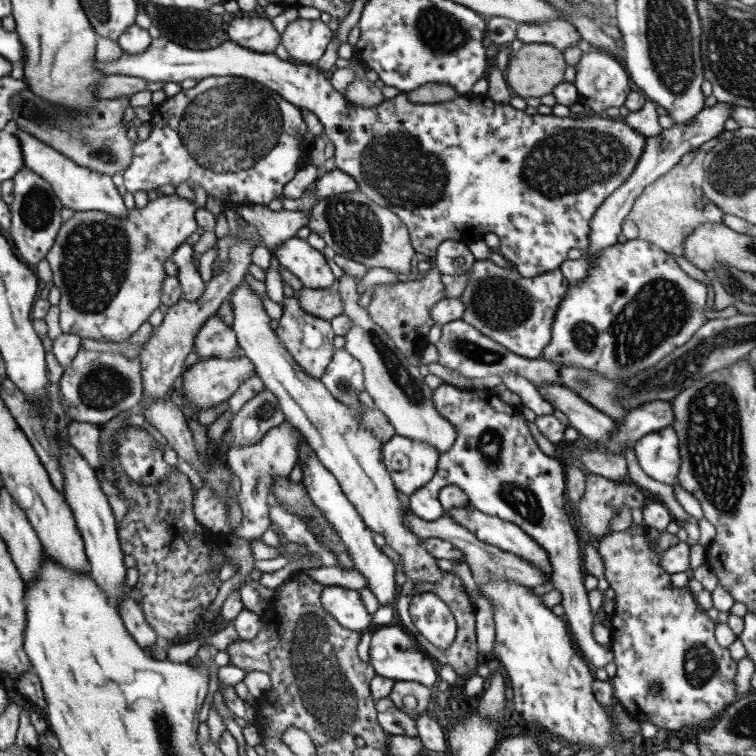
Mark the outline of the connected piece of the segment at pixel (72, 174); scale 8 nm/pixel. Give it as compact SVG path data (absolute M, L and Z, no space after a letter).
M17 127L13 134L19 142L24 166L47 182L63 208L77 212L89 212L89 210L103 212L103 214L113 216L120 221L127 216L129 210L123 205L122 197L117 193L108 174L75 164L69 157L61 155L45 143L35 139L33 135L29 135Z

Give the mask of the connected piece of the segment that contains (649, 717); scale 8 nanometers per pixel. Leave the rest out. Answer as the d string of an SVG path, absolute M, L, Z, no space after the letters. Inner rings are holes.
M631 524L625 531L605 533L597 542L597 553L603 561L603 576L609 589L615 595L615 606L610 618L609 647L615 674L609 680L615 700L625 708L629 718L635 721L647 721L657 728L673 734L682 726L700 726L715 718L728 704L738 700L735 693L736 662L730 657L726 648L719 647L715 641L714 624L695 602L694 594L684 588L671 585L670 576L659 568L659 555L678 544L676 535L663 530L655 539L655 550L647 544L647 526ZM651 685L661 685L659 694L651 694Z

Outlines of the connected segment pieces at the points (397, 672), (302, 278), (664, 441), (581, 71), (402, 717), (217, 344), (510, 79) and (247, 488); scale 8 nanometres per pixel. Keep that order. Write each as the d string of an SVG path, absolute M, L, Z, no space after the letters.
M381 626L369 630L368 663L374 673L383 678L395 681L417 682L427 688L434 688L439 682L438 668L433 668L433 662L425 654L415 638L404 629L395 626Z
M299 237L273 244L273 253L279 264L294 274L302 286L311 289L326 289L335 283L322 251L315 250Z
M671 426L647 433L633 444L641 470L657 483L673 486L680 465L678 438Z
M592 48L588 53L583 53L579 62L573 66L575 70L575 90L579 99L592 111L603 112L606 108L618 108L623 106L627 94L632 87L623 63L605 51Z
M387 697L374 701L375 719L387 735L416 737L415 721L408 714L401 712Z
M214 312L199 328L193 341L193 350L199 356L218 359L236 359L243 357L237 355L236 336L224 320Z
M538 43L521 45L512 56L509 56L507 67L503 71L504 80L513 95L526 98L538 98L552 94L555 86L564 82L563 73L567 64L560 50L554 46Z
M281 421L277 426L253 444L243 447L229 448L223 454L223 462L237 476L240 482L237 503L242 512L242 522L234 534L242 539L259 539L263 531L272 526L267 515L267 496L270 486L277 477L287 477L298 460L298 438L302 434L287 421Z

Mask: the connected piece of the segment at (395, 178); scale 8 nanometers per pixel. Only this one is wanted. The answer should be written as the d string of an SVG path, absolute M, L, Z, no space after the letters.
M161 34L161 36L151 39L149 46L139 54L129 54L122 50L119 59L114 62L99 63L94 58L93 67L95 67L97 72L101 72L101 74L106 76L131 76L133 78L141 78L141 80L145 80L148 83L181 83L185 79L203 80L203 78L225 76L244 77L259 82L265 85L267 89L273 90L285 102L289 102L299 109L309 110L317 118L325 130L326 138L330 140L334 147L334 167L345 174L351 175L351 178L355 179L360 193L363 193L365 197L375 202L379 207L393 212L403 222L407 227L411 248L415 252L421 252L430 260L436 255L437 245L444 240L461 241L468 245L471 242L481 240L486 232L493 232L501 241L498 249L499 254L523 278L533 278L550 270L559 269L560 264L567 259L567 251L570 248L578 248L581 251L585 250L588 245L588 222L591 220L591 216L593 216L595 210L599 208L599 204L605 200L606 196L610 195L627 180L627 177L633 172L639 157L643 153L643 145L645 145L645 138L639 136L637 130L633 130L627 124L623 124L624 122L620 118L604 120L603 118L592 117L574 120L570 117L557 118L557 116L541 116L541 114L537 113L534 116L527 116L523 110L515 110L510 105L495 104L486 94L469 95L467 97L458 96L455 100L447 100L447 102L421 105L411 104L403 93L399 93L394 98L383 100L377 107L353 107L351 103L347 103L343 94L333 89L329 82L329 73L309 66L289 64L289 62L279 59L275 53L259 53L258 51L243 48L231 41L222 42L219 46L211 47L210 49L191 50L171 42L168 37Z

